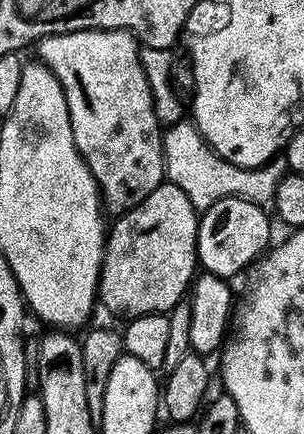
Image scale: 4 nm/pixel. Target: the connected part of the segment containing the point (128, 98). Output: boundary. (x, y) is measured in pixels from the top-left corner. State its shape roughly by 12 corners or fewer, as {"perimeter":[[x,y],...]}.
{"perimeter":[[45,36],[103,207],[166,180],[137,37]]}

